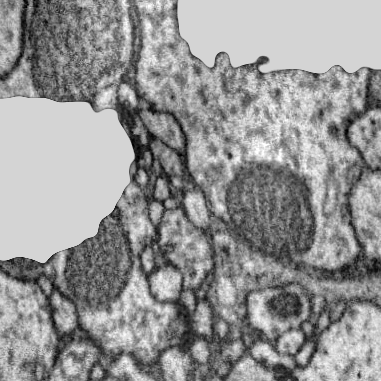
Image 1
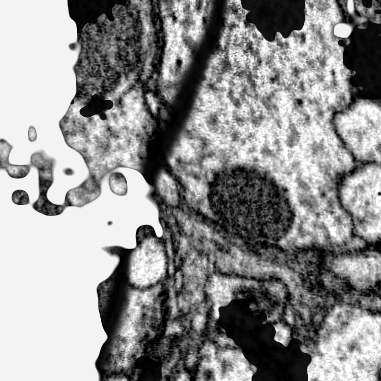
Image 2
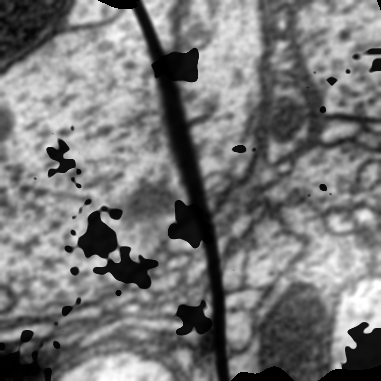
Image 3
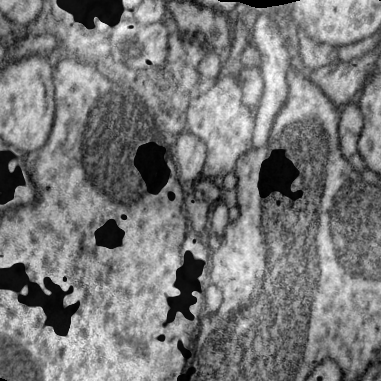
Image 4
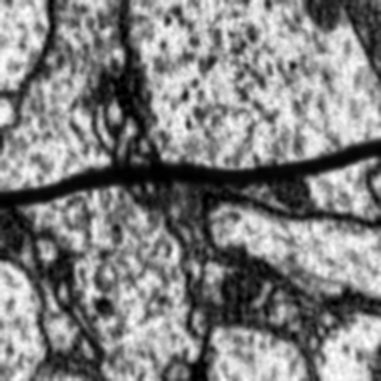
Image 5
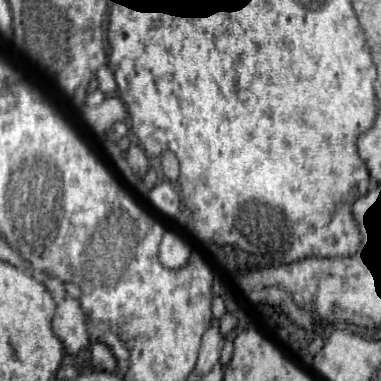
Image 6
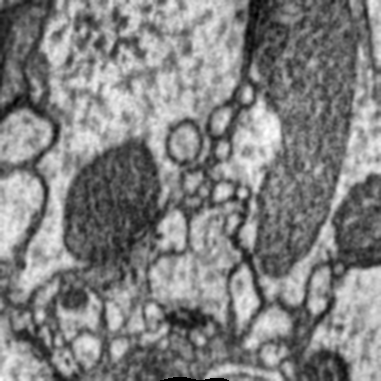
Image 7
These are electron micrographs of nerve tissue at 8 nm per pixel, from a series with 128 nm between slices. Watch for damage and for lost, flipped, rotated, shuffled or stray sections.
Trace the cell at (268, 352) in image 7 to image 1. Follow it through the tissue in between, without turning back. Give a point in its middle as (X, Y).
(126, 367)

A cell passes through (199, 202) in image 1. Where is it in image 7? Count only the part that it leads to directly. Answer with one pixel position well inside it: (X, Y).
(170, 236)

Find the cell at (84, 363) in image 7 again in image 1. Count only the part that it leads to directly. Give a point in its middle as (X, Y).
(290, 343)

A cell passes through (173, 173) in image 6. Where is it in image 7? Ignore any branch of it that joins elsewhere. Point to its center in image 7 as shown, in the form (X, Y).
(219, 121)

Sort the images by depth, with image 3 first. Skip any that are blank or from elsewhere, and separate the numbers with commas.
3, 5, 6, 2, 1, 4, 7

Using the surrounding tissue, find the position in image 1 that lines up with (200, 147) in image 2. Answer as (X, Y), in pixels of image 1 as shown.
(225, 158)

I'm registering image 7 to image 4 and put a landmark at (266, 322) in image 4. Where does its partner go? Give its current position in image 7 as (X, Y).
(306, 94)

